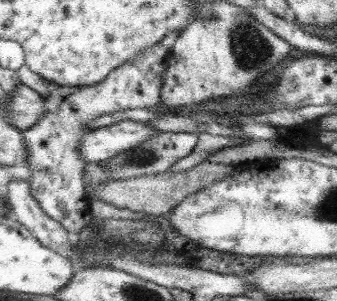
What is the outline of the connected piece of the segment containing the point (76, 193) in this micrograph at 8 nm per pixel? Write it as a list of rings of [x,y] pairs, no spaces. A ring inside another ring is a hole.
[[[161,42],[137,52],[133,60],[112,70],[102,82],[79,87],[80,90],[61,99],[55,109],[46,110],[32,128],[22,131],[28,151],[26,163],[30,168],[32,197],[64,230],[78,233],[88,224],[90,202],[86,200],[82,182],[82,169],[86,165],[77,147],[88,131],[88,122],[102,114],[112,114],[118,110],[158,106],[161,101],[162,76],[167,69],[169,56],[170,49],[166,49]]]

